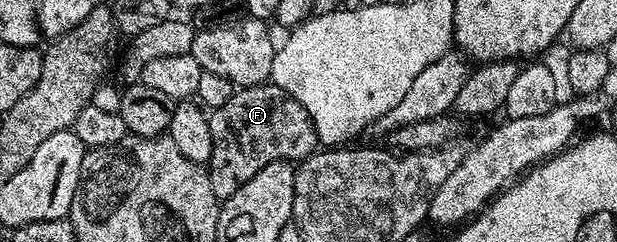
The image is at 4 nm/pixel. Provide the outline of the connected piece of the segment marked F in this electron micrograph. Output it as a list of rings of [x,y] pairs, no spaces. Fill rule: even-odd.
[[[273,83],[236,88],[232,97],[219,109],[214,110],[210,114],[210,118],[213,155],[209,162],[209,172],[213,195],[221,203],[228,201],[240,187],[249,183],[249,179],[253,179],[253,175],[257,175],[257,171],[261,171],[261,167],[274,161],[302,163],[316,152],[317,146],[320,144],[317,131],[305,111],[305,107],[297,99],[290,97],[284,89]]]

